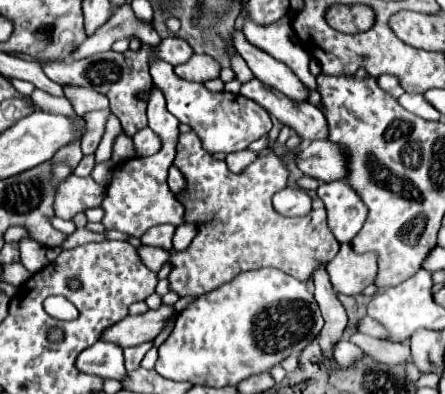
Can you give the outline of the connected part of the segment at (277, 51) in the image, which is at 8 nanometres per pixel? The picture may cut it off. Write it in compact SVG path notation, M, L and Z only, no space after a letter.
M284 16L267 26L253 25L247 21L243 27L243 35L247 35L245 39L251 45L255 43L257 49L261 47L261 51L291 67L291 71L295 71L295 75L299 75L309 89L317 91L317 81L307 67L311 55L307 55L307 51L301 45L293 45L289 41L289 33L293 33L289 16Z

